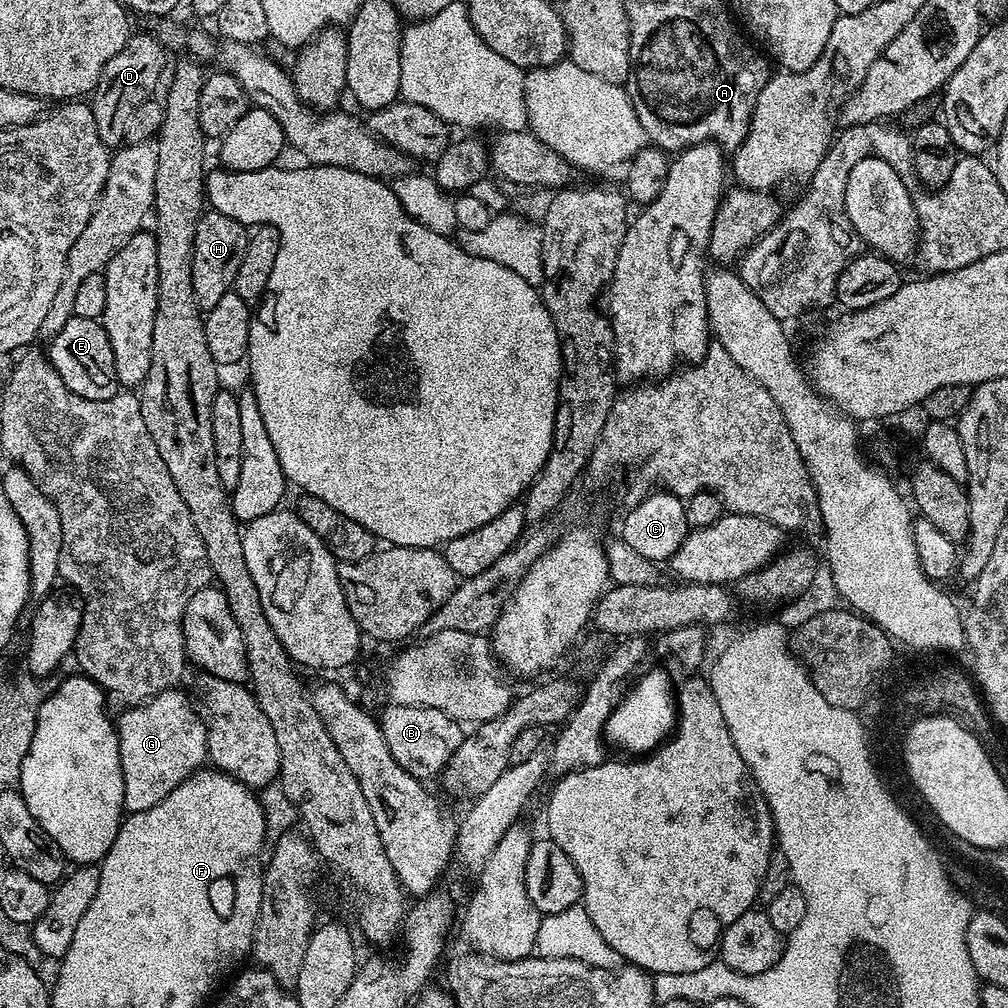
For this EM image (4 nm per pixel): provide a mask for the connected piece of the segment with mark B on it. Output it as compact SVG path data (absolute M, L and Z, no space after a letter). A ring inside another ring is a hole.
M389 703L388 709L378 716L380 730L390 746L390 754L394 754L394 762L402 766L412 777L421 782L428 782L431 776L445 771L450 758L458 750L464 740L465 729L457 721L452 720L442 710L433 708L415 708Z

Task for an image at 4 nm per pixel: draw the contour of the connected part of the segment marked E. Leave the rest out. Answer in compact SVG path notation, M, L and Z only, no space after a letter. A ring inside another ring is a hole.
M72 315L66 326L62 326L62 330L51 337L49 344L52 344L46 348L49 362L62 378L62 382L66 382L68 389L78 394L78 398L109 400L121 391L122 386L114 370L114 346L110 346L110 338L100 320Z

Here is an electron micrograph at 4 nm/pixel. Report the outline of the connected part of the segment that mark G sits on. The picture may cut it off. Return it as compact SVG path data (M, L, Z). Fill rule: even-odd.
M176 686L166 688L142 704L125 707L120 720L115 721L122 762L125 813L141 812L150 810L150 806L158 806L158 802L162 802L162 798L166 798L170 790L182 786L182 782L186 782L205 767L208 760L208 725L194 707L190 696L179 692L180 690Z

